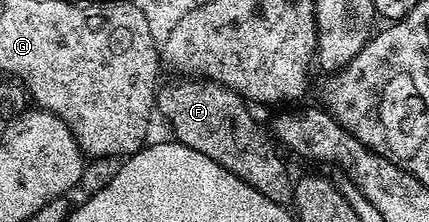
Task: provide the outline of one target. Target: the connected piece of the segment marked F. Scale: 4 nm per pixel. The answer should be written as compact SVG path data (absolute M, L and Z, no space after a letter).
M179 78L176 84L164 83L157 92L157 112L167 119L167 124L171 127L171 132L176 141L201 154L205 158L213 158L225 170L229 170L237 178L249 182L253 190L261 190L265 198L284 206L290 205L293 200L293 176L287 173L287 164L279 157L280 149L276 141L251 117L248 101L242 96L238 96L231 88L226 88L224 84L219 84L215 80L206 78Z

